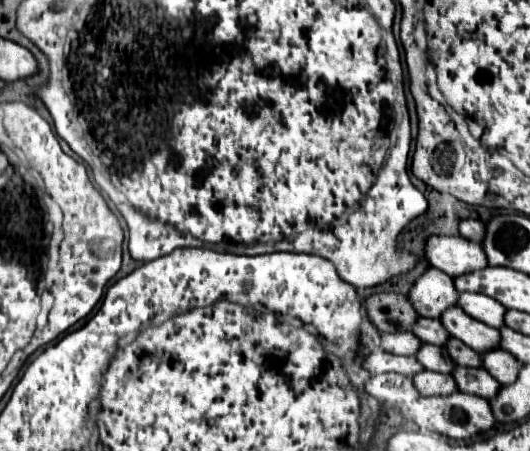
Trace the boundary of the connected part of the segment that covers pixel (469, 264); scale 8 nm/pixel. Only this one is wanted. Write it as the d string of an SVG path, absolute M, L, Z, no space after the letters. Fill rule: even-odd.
M427 236L423 250L427 262L451 278L487 266L481 244L465 240L463 236Z

